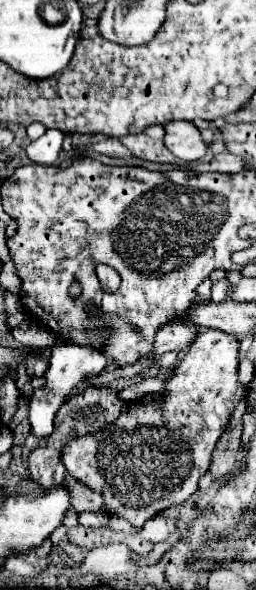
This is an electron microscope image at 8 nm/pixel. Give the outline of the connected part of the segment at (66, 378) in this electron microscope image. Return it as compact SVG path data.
M57 346L53 348L53 356L49 362L49 370L45 372L47 384L39 390L35 390L33 398L29 400L29 424L31 424L31 434L35 438L49 438L53 432L53 418L59 410L59 406L65 402L65 398L71 394L73 388L77 388L87 376L99 374L107 366L107 358L99 350L89 350L89 346Z

